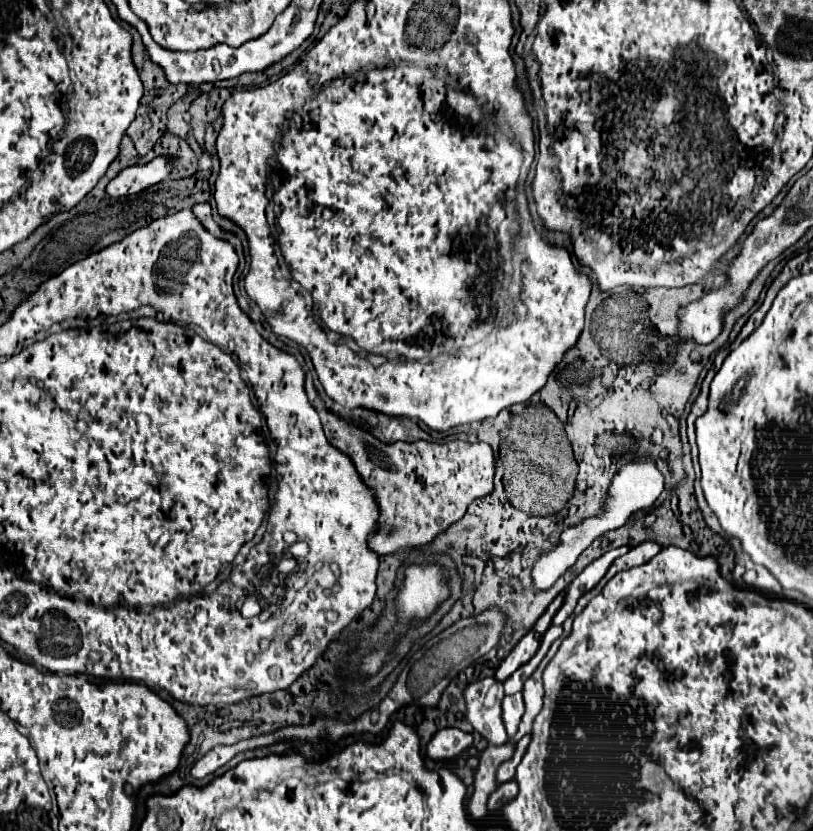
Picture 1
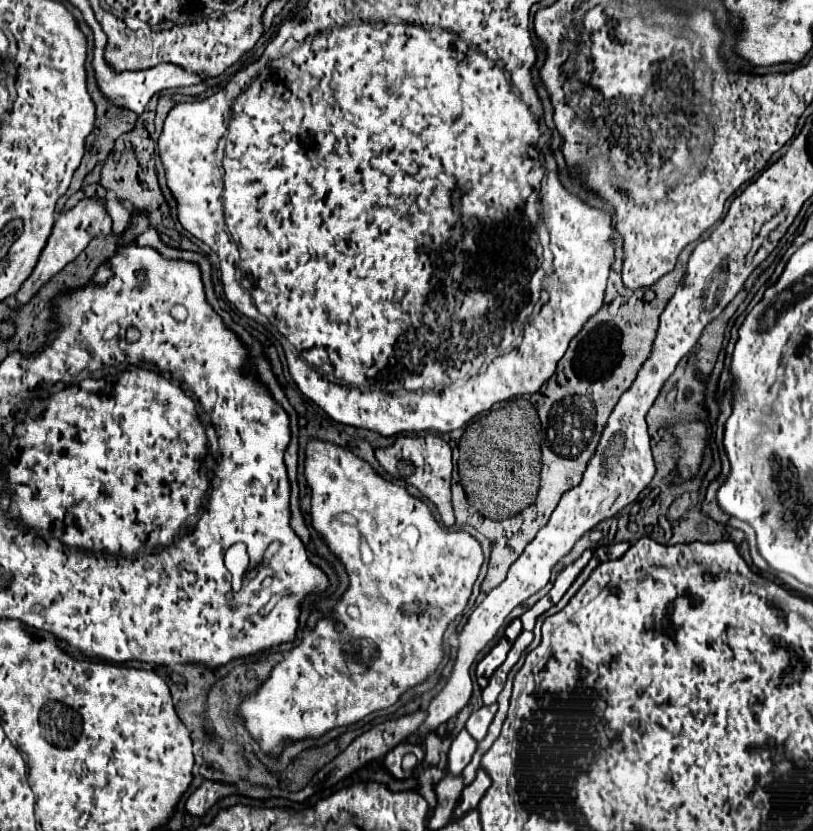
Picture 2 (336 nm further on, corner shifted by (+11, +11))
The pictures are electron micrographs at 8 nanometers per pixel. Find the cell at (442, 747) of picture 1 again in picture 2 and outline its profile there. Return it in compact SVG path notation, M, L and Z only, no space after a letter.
M400 743L400 745L396 745L396 747L384 757L384 765L386 765L388 771L390 771L394 777L398 777L398 779L406 779L406 777L410 777L410 773L412 773L412 771L406 771L406 769L402 767L402 759L404 759L404 755L406 755L408 751L412 751L418 759L424 759L424 749L418 747L418 745L410 745L410 743Z

